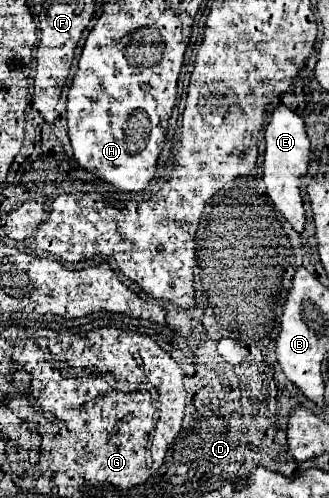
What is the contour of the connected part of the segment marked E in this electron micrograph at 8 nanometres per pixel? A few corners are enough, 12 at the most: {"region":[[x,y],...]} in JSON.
{"region":[[279,106],[265,128],[267,194],[301,234],[311,144]]}

